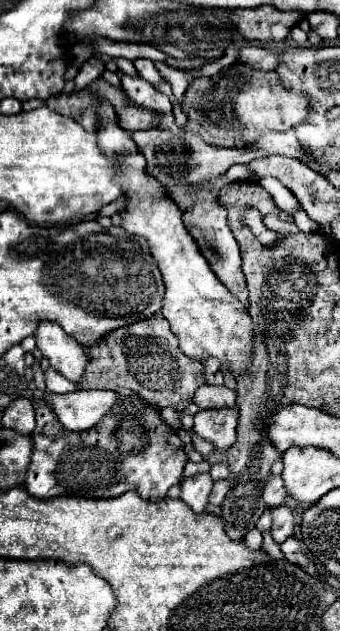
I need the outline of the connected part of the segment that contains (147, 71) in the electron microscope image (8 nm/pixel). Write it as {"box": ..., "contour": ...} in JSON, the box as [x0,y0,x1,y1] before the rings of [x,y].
{"box":[134,59,160,83],"contour":[[[136,59],[136,61],[134,61],[134,67],[136,67],[136,71],[140,73],[142,79],[146,79],[146,81],[150,81],[150,83],[158,83],[158,81],[160,81],[160,73],[156,71],[156,67],[154,67],[152,61]]]}

